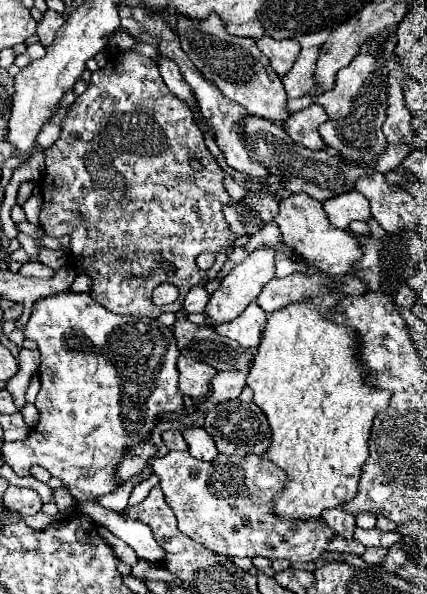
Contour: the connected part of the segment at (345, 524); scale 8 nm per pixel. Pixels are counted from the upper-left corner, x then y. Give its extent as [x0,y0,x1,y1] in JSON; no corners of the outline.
[322,506,356,540]

